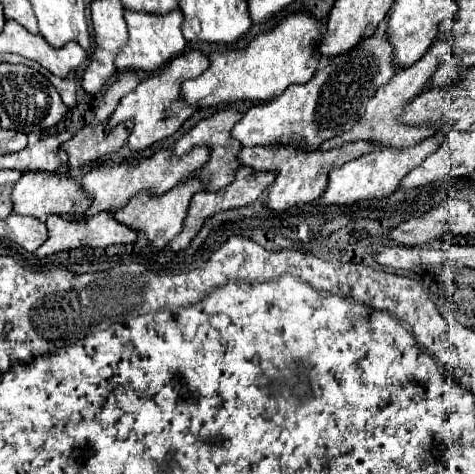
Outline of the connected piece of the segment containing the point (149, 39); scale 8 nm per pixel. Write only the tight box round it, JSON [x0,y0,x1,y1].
[115,9,187,71]

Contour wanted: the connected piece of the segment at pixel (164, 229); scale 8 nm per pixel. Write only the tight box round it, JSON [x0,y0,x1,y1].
[115,179,203,249]

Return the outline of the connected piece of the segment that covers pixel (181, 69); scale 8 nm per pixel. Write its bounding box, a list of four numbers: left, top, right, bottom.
[107,51,209,151]

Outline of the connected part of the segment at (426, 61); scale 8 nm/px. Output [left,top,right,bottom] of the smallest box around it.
[321,41,447,149]

